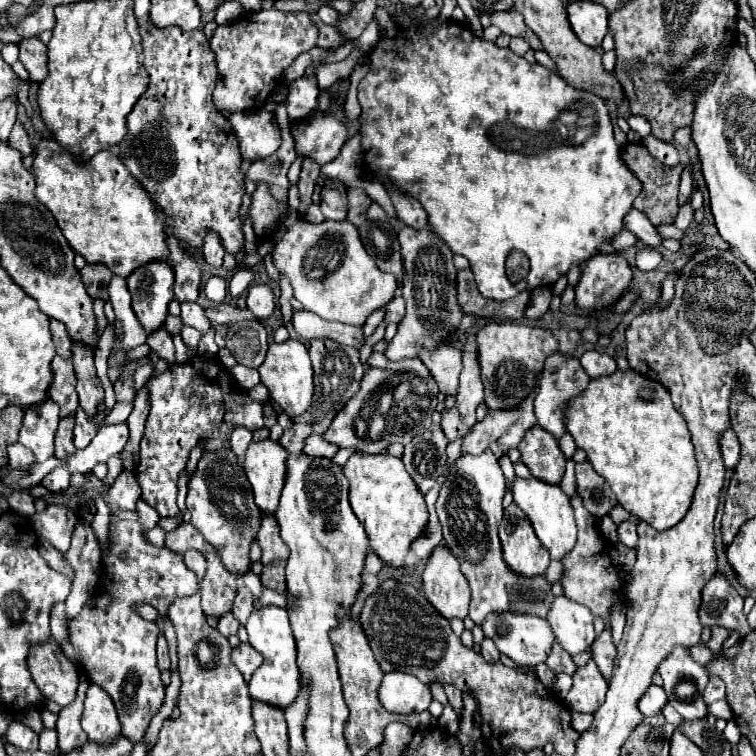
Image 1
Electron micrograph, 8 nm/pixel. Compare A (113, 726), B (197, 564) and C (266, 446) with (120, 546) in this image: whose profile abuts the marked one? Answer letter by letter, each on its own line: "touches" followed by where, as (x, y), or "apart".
A: touches (112, 703)
B: touches (190, 569)
C: apart

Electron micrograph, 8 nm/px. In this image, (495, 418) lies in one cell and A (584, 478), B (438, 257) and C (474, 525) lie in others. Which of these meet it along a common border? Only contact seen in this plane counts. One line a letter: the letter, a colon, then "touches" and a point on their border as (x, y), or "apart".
A: apart
B: apart
C: touches (482, 453)

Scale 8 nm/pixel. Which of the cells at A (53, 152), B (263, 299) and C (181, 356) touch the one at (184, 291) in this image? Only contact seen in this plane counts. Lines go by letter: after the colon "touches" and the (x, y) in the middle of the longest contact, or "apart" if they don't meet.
A: touches (167, 245)
B: apart
C: apart

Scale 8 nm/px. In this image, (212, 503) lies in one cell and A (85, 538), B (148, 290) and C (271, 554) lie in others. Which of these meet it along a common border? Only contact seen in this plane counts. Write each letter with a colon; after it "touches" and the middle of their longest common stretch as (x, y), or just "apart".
A: apart
B: apart
C: touches (257, 527)

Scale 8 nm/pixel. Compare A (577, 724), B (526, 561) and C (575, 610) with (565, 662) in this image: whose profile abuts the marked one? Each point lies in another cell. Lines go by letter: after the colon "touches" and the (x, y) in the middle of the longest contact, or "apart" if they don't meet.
A: apart
B: apart
C: touches (563, 648)

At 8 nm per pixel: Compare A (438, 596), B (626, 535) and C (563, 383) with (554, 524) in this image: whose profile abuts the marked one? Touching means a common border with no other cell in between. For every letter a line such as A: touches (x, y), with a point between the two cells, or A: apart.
A: apart
B: apart
C: apart

